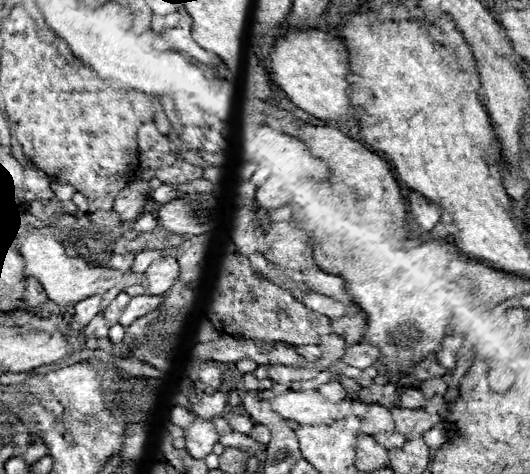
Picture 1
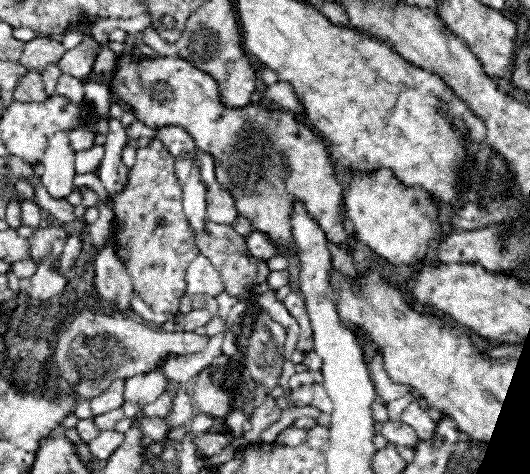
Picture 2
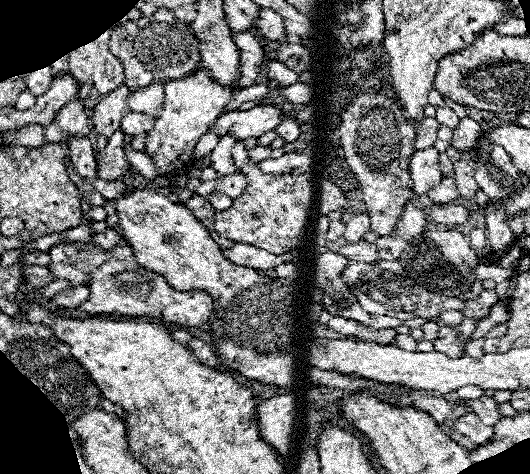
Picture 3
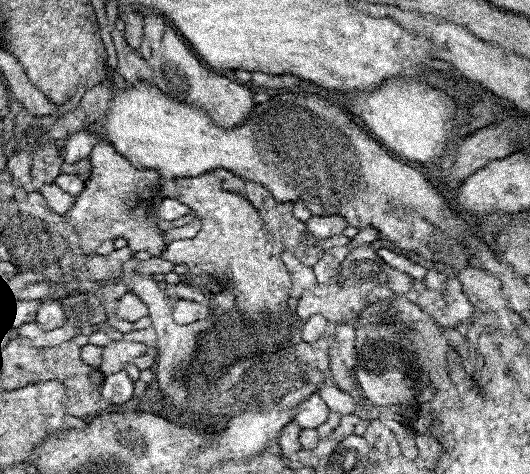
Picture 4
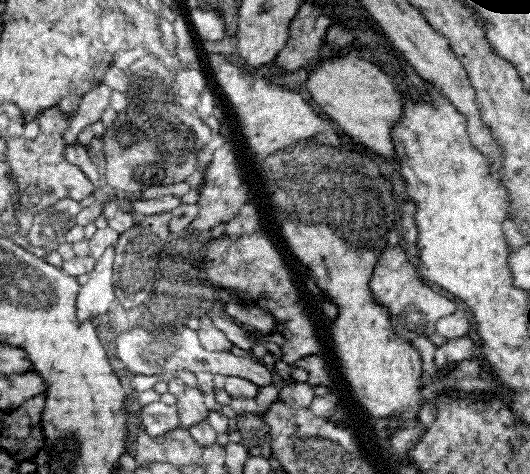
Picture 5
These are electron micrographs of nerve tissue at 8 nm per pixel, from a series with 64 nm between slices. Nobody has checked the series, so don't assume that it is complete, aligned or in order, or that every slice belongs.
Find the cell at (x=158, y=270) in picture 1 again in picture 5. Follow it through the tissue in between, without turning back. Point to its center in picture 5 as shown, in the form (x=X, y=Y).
(x=103, y=239)

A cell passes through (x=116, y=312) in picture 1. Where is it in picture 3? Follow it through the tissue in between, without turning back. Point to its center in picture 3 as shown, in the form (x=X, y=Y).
(x=443, y=138)

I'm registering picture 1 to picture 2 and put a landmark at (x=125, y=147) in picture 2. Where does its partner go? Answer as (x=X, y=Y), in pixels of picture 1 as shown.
(x=327, y=355)

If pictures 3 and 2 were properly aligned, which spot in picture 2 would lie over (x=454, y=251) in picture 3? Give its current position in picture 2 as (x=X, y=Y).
(x=215, y=401)

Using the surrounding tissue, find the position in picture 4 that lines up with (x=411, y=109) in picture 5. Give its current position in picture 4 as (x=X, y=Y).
(x=394, y=66)

